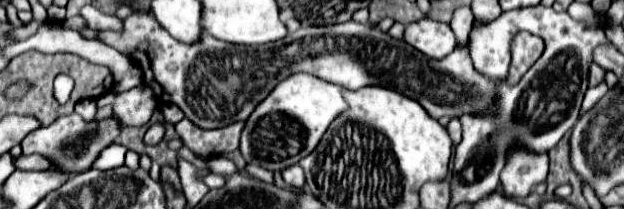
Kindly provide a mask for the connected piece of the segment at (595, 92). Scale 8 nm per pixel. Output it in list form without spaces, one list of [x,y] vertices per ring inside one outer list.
[[[599,83],[597,87],[589,87],[587,93],[585,93],[585,99],[583,99],[583,107],[581,107],[581,115],[589,109],[593,109],[601,99],[603,95],[607,95],[607,85],[605,83]]]

